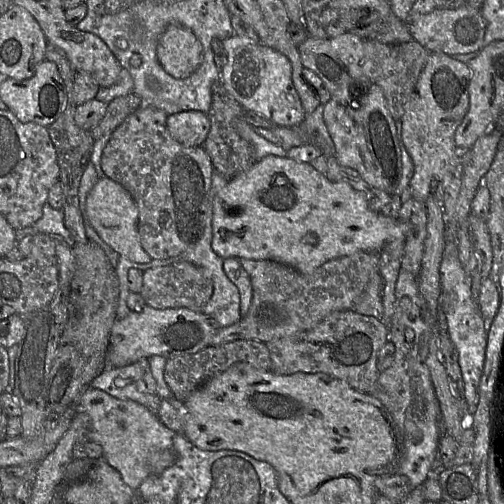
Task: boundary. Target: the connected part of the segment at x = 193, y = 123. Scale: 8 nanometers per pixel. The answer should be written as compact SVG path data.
M188 110L168 115L166 127L173 139L184 146L202 146L210 129L207 113Z

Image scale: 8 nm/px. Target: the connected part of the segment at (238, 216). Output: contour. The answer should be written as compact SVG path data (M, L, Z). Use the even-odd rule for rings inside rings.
M268 155L238 175L215 195L212 204L212 250L222 259L269 260L311 274L324 263L356 252L380 253L386 244L405 239L408 225L368 208L363 193L346 183L329 181L309 163Z

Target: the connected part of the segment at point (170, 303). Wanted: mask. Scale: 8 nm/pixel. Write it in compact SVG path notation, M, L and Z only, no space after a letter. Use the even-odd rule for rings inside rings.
M189 262L147 269L143 272L143 285L139 292L146 304L155 309L188 308L203 312L213 294L213 282L203 270Z

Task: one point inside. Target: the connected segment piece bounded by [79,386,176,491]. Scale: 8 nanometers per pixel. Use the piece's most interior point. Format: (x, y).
(128, 432)

